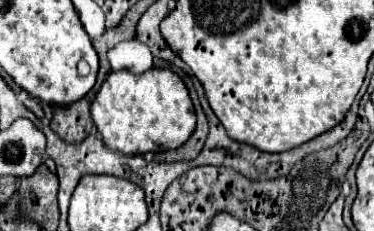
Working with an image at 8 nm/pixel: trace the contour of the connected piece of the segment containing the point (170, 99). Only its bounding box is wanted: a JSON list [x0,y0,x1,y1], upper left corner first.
[91,68,197,154]

